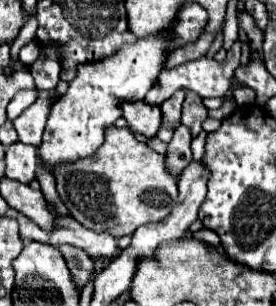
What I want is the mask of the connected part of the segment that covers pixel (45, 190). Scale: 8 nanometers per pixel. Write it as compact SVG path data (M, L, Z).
M36 172L36 178L38 178L38 182L40 182L42 194L48 198L48 202L54 204L56 214L58 214L58 216L68 216L68 208L64 206L62 198L60 198L58 192L56 192L56 180L54 180L54 176L48 176L48 172Z

